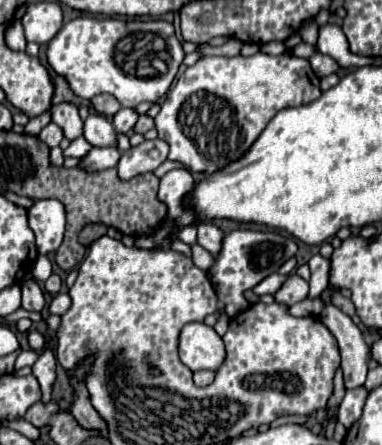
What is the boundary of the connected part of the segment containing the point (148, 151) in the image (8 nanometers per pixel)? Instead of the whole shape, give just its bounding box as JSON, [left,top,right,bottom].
[118,139,168,181]

